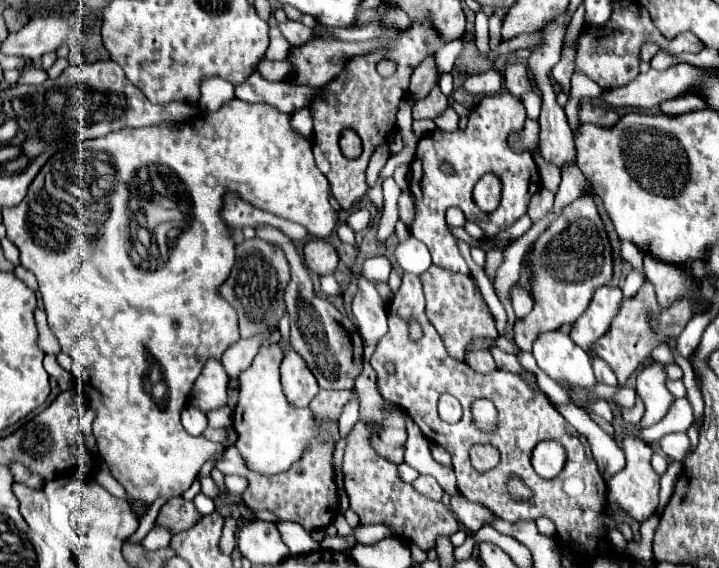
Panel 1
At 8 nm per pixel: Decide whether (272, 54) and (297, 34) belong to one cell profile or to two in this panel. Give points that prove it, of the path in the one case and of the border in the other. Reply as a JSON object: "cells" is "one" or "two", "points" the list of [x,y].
{"cells":"two","points":[[277,24],[280,28],[280,31],[287,37],[287,40],[293,46]]}

